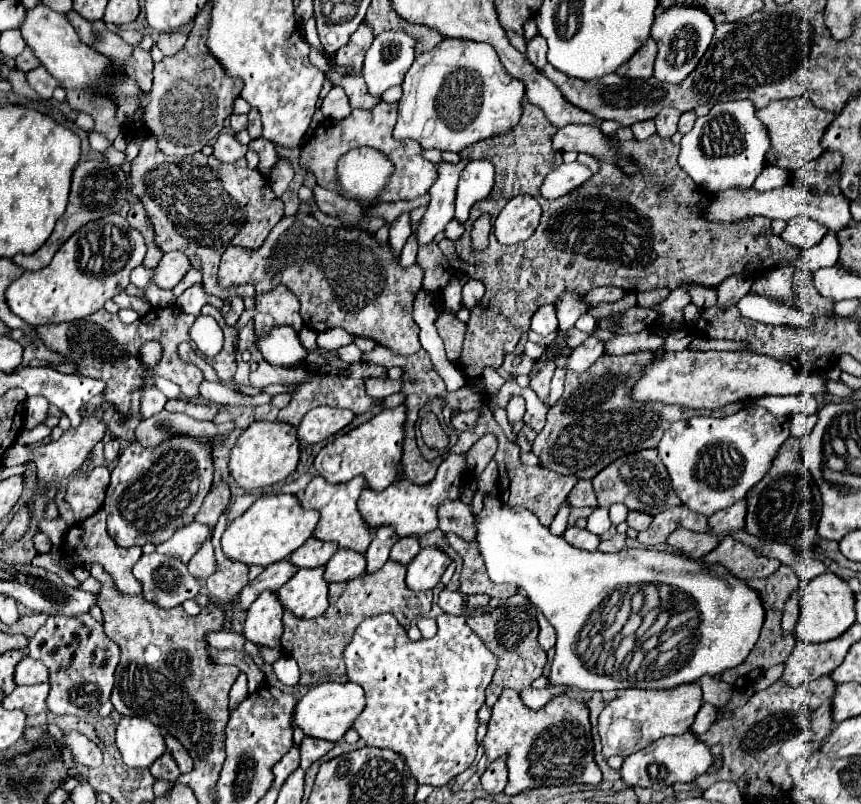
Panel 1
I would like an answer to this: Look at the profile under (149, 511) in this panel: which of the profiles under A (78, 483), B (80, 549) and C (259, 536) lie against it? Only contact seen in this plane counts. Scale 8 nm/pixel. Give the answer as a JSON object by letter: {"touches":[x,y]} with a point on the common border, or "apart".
{"A":{"touches":[106,488]},"B":{"touches":[110,534]},"C":"apart"}

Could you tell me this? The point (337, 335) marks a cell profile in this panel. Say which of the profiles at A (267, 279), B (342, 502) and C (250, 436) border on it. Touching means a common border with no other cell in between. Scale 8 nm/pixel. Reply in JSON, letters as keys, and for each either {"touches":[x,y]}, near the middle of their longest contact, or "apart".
{"A":{"touches":[339,327]},"B":"apart","C":"apart"}

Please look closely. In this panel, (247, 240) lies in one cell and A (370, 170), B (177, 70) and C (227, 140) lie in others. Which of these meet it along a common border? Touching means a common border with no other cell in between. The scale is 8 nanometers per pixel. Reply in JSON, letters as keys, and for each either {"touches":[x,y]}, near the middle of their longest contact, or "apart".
{"A":"apart","B":{"touches":[168,154]},"C":{"touches":[226,163]}}

